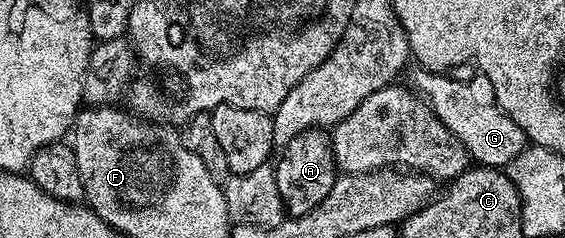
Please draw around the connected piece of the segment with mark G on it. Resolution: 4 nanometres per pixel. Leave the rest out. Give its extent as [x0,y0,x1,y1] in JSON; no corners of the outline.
[412,69,527,168]

